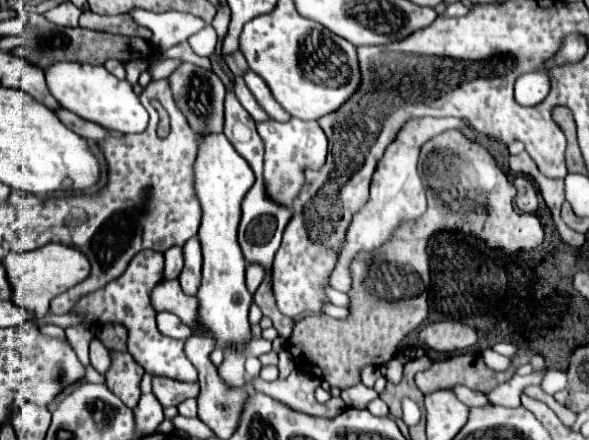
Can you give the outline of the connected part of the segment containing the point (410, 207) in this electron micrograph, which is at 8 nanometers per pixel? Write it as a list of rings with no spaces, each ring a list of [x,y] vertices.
[[[425,117],[425,119],[419,119],[419,121],[409,121],[409,125],[405,125],[399,131],[399,137],[387,147],[387,151],[381,157],[381,161],[377,163],[377,169],[375,169],[373,179],[371,179],[371,197],[369,197],[367,205],[351,221],[351,227],[349,227],[349,233],[347,233],[347,245],[343,247],[343,253],[339,257],[339,265],[335,267],[335,273],[331,275],[331,287],[333,289],[343,291],[343,293],[351,291],[351,261],[359,253],[371,253],[371,251],[379,249],[381,245],[391,241],[391,237],[395,235],[395,229],[399,229],[403,221],[415,221],[427,211],[425,187],[423,187],[421,177],[417,173],[419,149],[425,141],[429,141],[431,137],[435,137],[435,135],[447,131],[447,129],[457,129],[467,139],[477,141],[475,131],[461,119]]]

